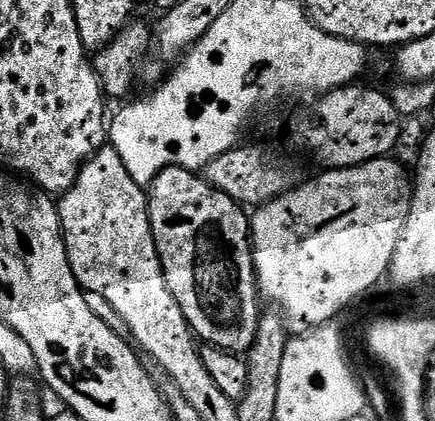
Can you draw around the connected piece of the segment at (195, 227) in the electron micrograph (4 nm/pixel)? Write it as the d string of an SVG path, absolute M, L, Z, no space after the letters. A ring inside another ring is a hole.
M168 167L147 188L148 216L158 249L160 264L174 301L182 309L197 340L209 347L220 347L233 353L247 353L256 340L262 296L256 283L256 266L252 260L252 228L245 208L226 193L212 186L207 178L181 167Z

